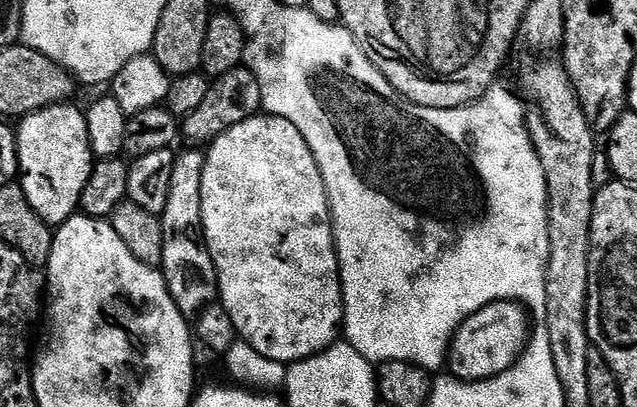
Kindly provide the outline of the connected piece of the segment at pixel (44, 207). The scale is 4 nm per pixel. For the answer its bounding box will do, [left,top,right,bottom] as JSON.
[16,104,95,228]

